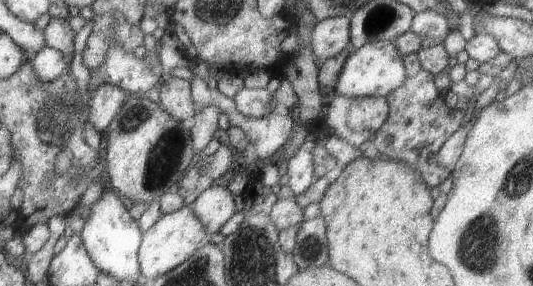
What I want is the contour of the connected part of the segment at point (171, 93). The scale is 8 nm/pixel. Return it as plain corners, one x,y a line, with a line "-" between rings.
181,77
164,82
160,90
161,105
178,120
196,117
196,102
192,98
192,82

